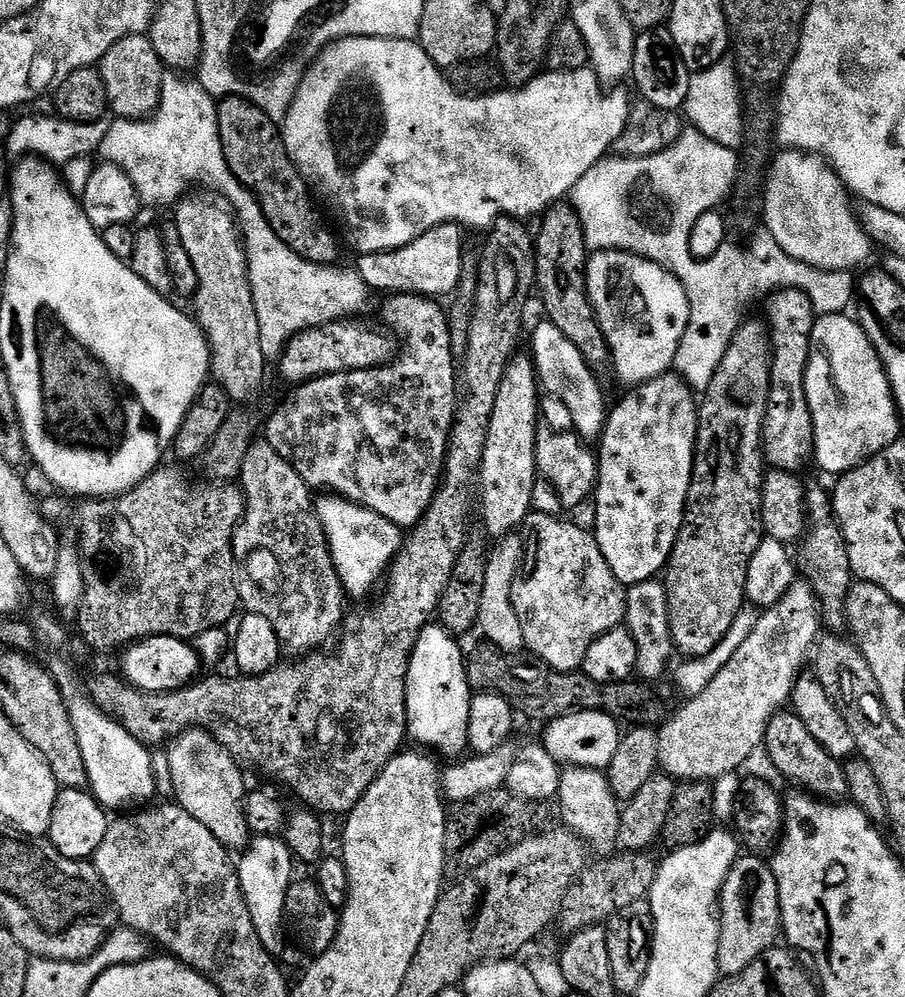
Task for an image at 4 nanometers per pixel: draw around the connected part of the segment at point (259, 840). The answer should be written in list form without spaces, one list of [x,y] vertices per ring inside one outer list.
[[[257,835],[241,856],[243,858],[238,862],[237,876],[255,932],[269,953],[281,955],[280,952],[288,943],[284,914],[285,900],[294,882],[294,854],[281,837]]]

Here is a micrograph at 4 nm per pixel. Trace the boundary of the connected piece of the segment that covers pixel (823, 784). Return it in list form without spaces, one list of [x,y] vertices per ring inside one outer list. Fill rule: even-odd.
[[[781,710],[777,712],[768,724],[768,729],[764,735],[762,745],[763,751],[768,751],[768,756],[772,759],[772,764],[788,780],[793,780],[796,784],[801,784],[805,793],[816,798],[827,798],[836,802],[848,792],[848,776],[844,773],[845,765],[841,761],[834,759],[827,750],[823,748],[806,730],[806,726],[795,712],[791,710]]]

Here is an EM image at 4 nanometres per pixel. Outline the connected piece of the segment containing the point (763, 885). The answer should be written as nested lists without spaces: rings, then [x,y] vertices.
[[[744,854],[736,861],[736,865],[730,870],[730,874],[724,883],[724,889],[720,891],[720,970],[724,976],[736,976],[746,966],[755,964],[773,947],[772,944],[782,932],[780,918],[780,891],[776,875],[772,873],[772,865],[767,859],[756,854]]]

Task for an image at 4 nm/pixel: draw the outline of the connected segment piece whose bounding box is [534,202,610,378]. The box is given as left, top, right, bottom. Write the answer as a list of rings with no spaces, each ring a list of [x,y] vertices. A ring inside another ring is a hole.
[[[561,202],[553,204],[547,212],[543,213],[539,221],[540,233],[534,236],[534,255],[536,257],[536,283],[535,287],[540,288],[540,300],[544,303],[547,319],[552,321],[574,346],[586,358],[586,362],[596,373],[597,377],[604,378],[610,372],[610,349],[608,339],[604,336],[604,331],[600,328],[600,323],[596,320],[596,312],[592,308],[592,303],[588,297],[588,257],[590,255],[588,247],[584,244],[584,223],[579,220],[579,215],[571,203]]]

